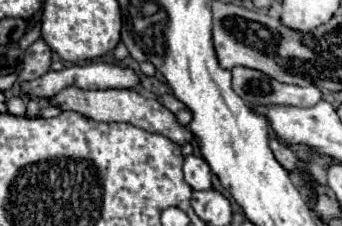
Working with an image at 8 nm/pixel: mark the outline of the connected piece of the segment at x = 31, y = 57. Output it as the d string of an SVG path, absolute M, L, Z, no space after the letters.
M37 40L35 44L31 44L27 50L27 56L23 60L19 80L35 80L35 78L41 78L43 74L47 74L51 68L51 58L53 58L53 52L43 40Z

